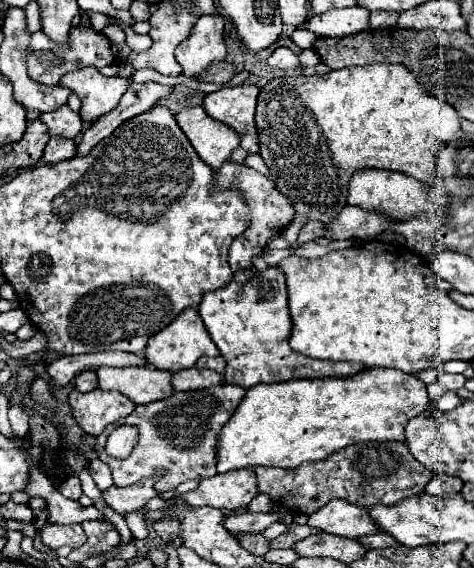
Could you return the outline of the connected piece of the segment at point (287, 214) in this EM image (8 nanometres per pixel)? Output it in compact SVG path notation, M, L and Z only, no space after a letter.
M226 160L226 164L216 170L214 182L216 182L216 188L240 188L246 194L248 204L252 206L252 220L250 220L248 230L232 242L228 251L228 262L232 270L252 268L252 258L262 254L262 250L266 248L266 242L272 236L280 234L290 224L294 216L294 206L284 194L278 192L278 188L266 176L248 168L246 164L236 164L232 160Z

